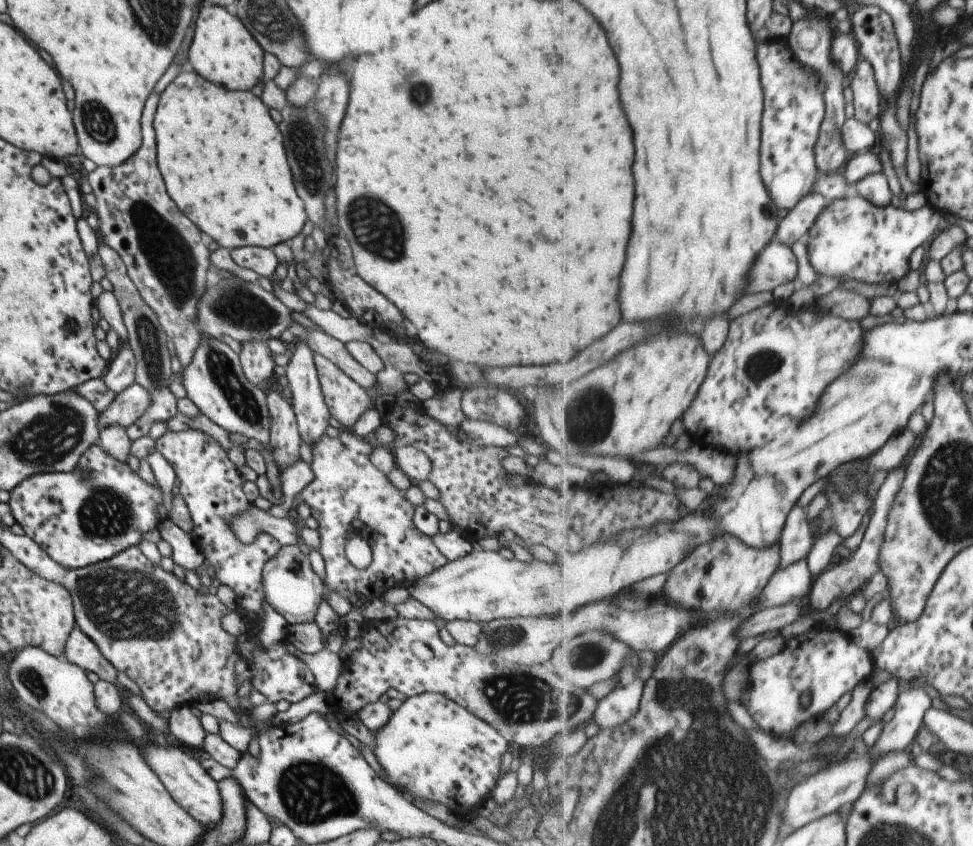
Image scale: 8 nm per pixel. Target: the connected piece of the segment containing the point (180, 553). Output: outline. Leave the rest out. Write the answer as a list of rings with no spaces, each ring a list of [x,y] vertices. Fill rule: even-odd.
[[[167,518],[157,522],[156,529],[161,540],[171,546],[172,554],[170,557],[173,564],[185,571],[196,571],[200,567],[204,558],[194,543],[191,533],[184,532]]]

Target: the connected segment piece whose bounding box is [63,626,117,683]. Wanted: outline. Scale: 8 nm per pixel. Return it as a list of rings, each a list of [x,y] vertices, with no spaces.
[[[75,626],[69,632],[69,636],[63,646],[63,657],[67,662],[82,668],[85,672],[94,672],[98,678],[115,682],[117,671],[110,662],[107,662],[94,642],[91,642],[79,626]]]

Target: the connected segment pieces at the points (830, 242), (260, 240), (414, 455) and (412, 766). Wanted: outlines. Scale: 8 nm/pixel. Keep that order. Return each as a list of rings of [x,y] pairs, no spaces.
[[[856,192],[835,199],[828,203],[808,232],[811,264],[821,276],[841,278],[843,281],[897,283],[911,270],[907,260],[913,251],[941,232],[943,215],[929,204],[916,211],[897,208],[896,204],[878,207]]]
[[[195,71],[178,73],[158,96],[157,106],[152,120],[154,139],[156,144],[156,165],[161,173],[164,187],[175,206],[187,217],[203,234],[207,241],[215,240],[218,246],[231,250],[237,247],[256,246],[274,247],[279,242],[288,243],[293,236],[299,234],[305,224],[306,214],[303,201],[293,190],[292,176],[285,160],[285,149],[282,136],[271,120],[267,108],[263,106],[260,97],[249,91],[230,91],[201,78]]]
[[[397,446],[391,450],[391,454],[397,469],[401,470],[411,482],[426,481],[431,472],[431,460],[423,452],[411,446]]]
[[[425,692],[404,698],[399,708],[391,712],[381,730],[373,732],[371,751],[386,776],[387,784],[393,790],[397,788],[401,796],[404,793],[414,800],[441,803],[456,817],[467,820],[475,816],[479,804],[491,795],[507,744],[491,726],[462,706],[442,694]]]

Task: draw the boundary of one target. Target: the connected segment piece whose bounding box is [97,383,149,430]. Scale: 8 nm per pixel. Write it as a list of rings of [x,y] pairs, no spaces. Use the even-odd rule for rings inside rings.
[[[132,383],[122,392],[117,392],[113,402],[97,414],[97,430],[103,426],[115,424],[121,428],[127,428],[133,425],[139,416],[147,410],[149,406],[149,396],[141,386]]]

